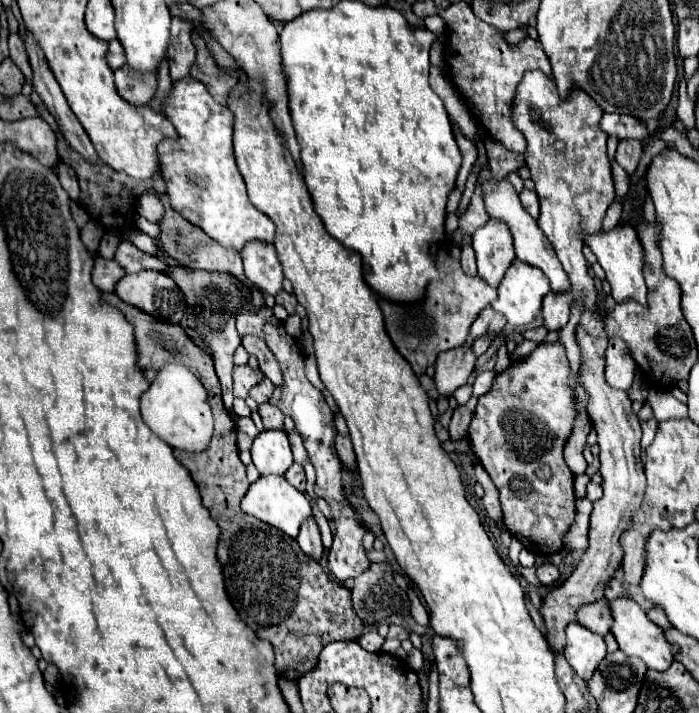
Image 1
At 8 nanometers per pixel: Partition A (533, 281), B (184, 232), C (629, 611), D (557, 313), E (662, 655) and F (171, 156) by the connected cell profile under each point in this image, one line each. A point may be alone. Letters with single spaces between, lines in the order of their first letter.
A
B
C E
D
F

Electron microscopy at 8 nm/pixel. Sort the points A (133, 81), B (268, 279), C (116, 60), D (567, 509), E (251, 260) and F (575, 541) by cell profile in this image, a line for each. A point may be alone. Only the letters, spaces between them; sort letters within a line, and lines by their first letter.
A
B E
C
D
F

